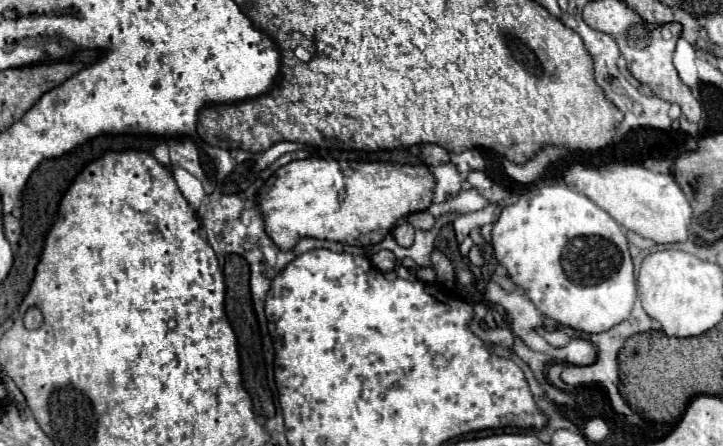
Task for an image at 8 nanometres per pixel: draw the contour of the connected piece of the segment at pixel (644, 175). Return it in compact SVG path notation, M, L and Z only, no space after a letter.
M574 163L566 167L562 179L564 183L578 187L586 197L590 197L604 211L608 211L626 229L646 239L652 239L654 243L684 243L690 237L692 207L672 175L652 173L640 165L624 163L608 163L604 167Z

